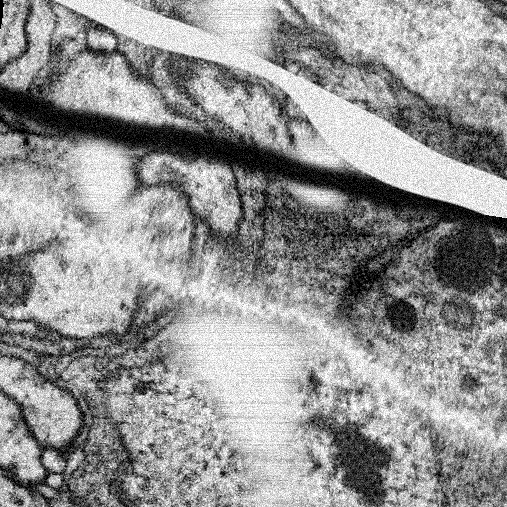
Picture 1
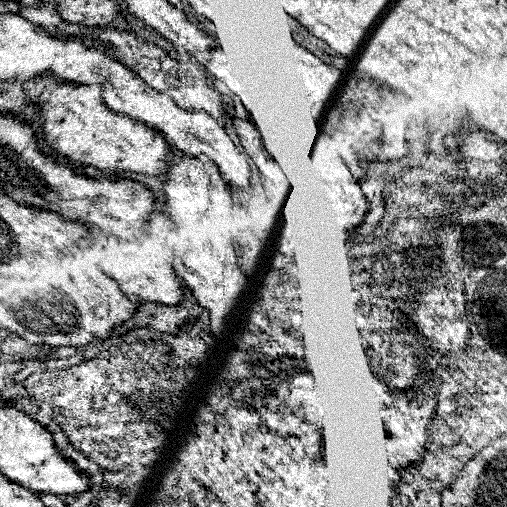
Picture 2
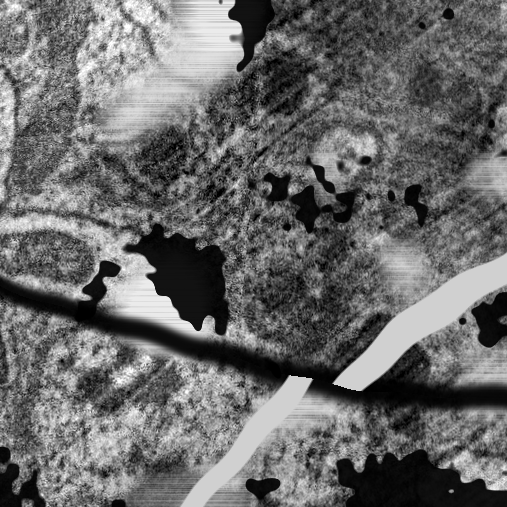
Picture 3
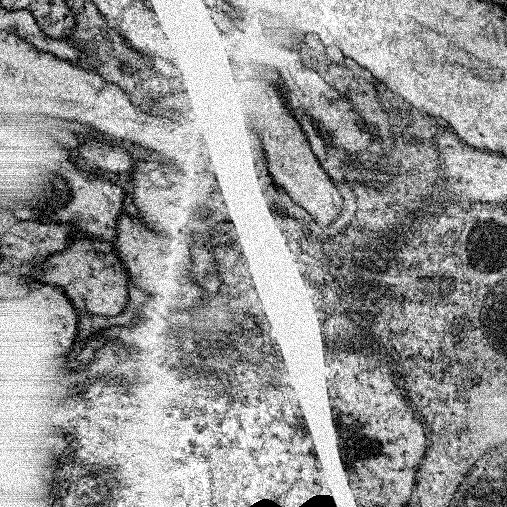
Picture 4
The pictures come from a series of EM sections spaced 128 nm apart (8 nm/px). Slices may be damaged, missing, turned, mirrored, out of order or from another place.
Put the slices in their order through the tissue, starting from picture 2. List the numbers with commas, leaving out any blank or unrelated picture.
2, 4, 1, 3

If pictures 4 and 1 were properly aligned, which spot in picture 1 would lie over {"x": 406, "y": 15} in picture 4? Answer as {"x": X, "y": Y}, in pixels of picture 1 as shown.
{"x": 470, "y": 42}

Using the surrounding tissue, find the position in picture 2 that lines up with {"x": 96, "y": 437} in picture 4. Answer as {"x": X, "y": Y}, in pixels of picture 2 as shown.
{"x": 122, "y": 422}

